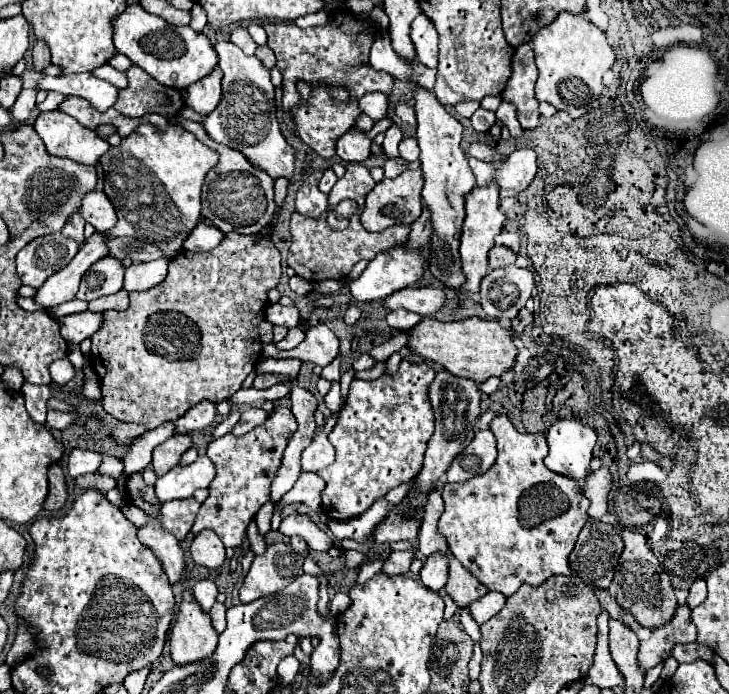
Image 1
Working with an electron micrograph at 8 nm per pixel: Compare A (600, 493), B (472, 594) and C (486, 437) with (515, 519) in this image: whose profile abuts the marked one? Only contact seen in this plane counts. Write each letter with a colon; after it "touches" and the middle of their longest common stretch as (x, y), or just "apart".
A: touches (586, 498)
B: touches (468, 571)
C: touches (488, 469)

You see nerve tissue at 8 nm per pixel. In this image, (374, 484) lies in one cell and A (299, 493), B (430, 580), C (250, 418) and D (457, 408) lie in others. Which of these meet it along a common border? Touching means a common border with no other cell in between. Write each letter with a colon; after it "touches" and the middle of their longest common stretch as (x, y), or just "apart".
A: touches (322, 489)
B: apart
C: apart
D: touches (433, 428)

